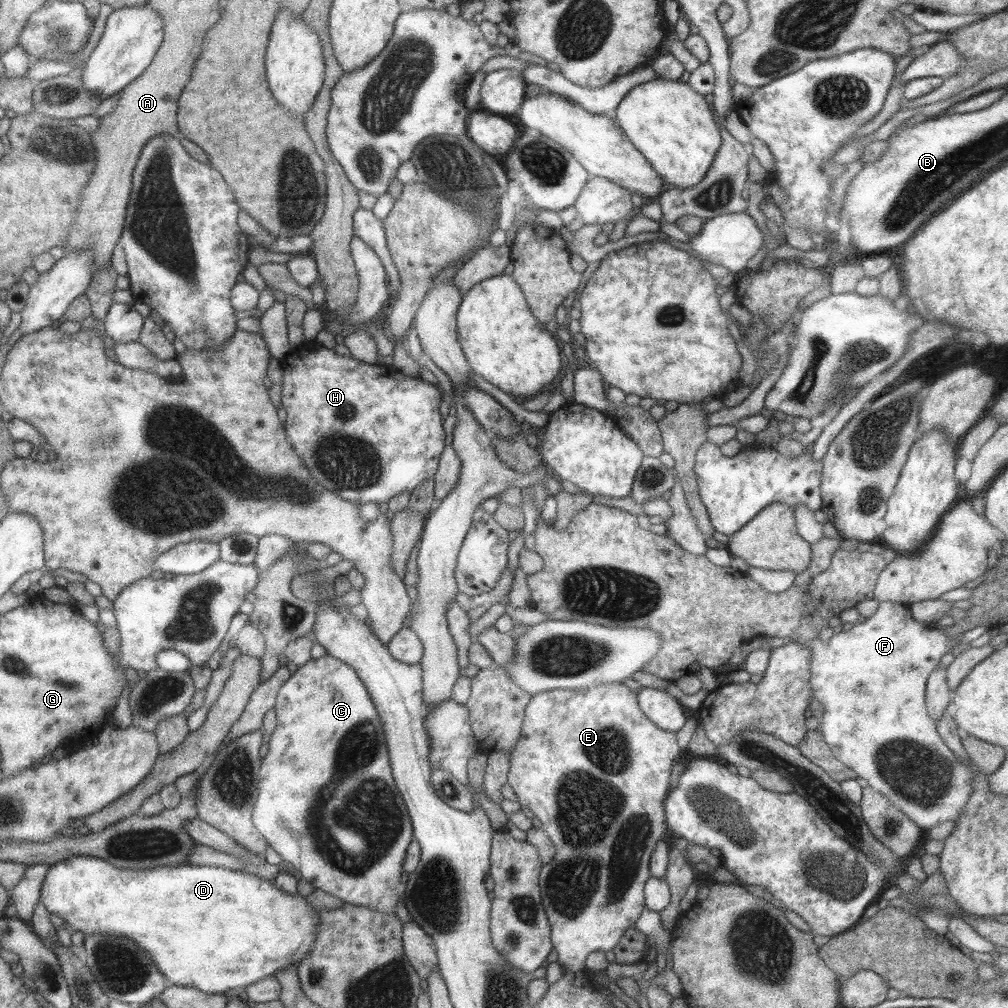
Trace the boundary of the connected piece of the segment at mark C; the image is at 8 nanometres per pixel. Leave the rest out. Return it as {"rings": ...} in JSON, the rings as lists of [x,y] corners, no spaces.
{"rings":[[[326,654],[318,659],[310,659],[305,665],[293,668],[290,678],[278,691],[274,712],[277,716],[277,725],[268,743],[269,751],[261,760],[261,770],[258,774],[260,777],[258,795],[252,817],[258,832],[283,860],[294,866],[296,875],[310,882],[314,888],[320,888],[320,890],[340,898],[344,903],[367,906],[380,912],[396,913],[398,900],[403,895],[403,884],[400,882],[400,878],[404,871],[407,848],[415,838],[411,816],[391,770],[383,722],[365,684],[348,664]]]}

